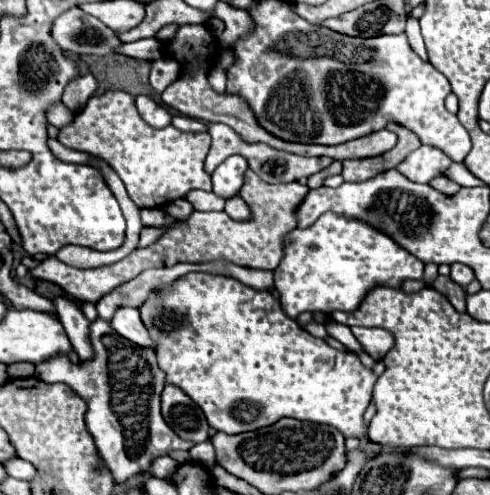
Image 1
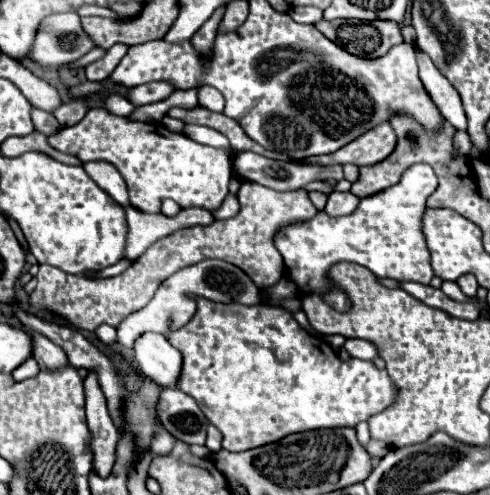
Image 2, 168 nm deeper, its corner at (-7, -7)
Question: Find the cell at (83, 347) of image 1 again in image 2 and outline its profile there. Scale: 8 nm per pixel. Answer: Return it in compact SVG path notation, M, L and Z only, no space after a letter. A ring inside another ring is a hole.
M88 372L84 378L86 392L86 418L92 434L92 452L94 452L94 470L106 478L112 472L112 464L116 460L116 442L118 428L112 424L108 416L108 404L104 402L104 392L98 384L96 372Z

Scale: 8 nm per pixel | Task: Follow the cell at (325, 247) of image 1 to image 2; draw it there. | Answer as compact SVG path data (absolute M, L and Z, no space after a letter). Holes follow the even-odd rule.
M428 164L410 166L398 184L362 198L350 216L332 218L318 212L312 220L282 228L274 242L286 264L286 276L296 284L300 294L320 294L328 306L338 312L350 310L348 294L330 278L330 268L338 262L356 262L370 268L376 276L398 282L430 284L434 272L430 252L422 234L422 212L426 198L436 190L436 174Z

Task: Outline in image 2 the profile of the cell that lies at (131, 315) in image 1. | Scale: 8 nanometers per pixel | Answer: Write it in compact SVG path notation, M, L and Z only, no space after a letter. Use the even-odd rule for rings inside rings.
M148 332L136 340L134 358L142 374L156 380L163 389L174 385L170 378L178 374L182 364L182 354L156 332Z

